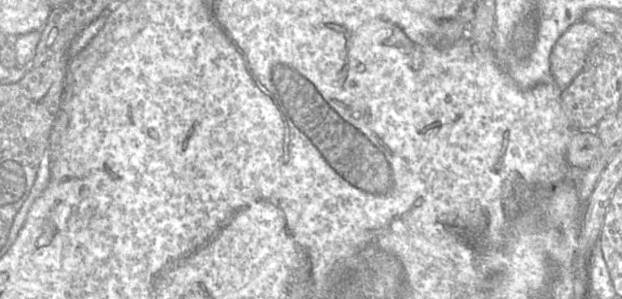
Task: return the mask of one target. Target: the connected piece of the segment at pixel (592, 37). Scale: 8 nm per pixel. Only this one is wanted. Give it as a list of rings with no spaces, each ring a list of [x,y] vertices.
[[[580,20],[560,36],[550,54],[550,66],[554,82],[561,90],[579,74],[590,49],[605,34]]]

